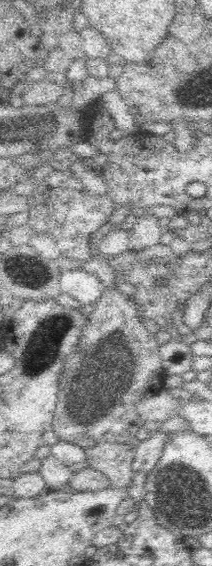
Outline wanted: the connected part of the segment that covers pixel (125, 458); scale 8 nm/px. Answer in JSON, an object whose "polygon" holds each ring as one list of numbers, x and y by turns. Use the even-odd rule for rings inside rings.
{"polygon":[[107,441,96,444,85,451,87,467,103,473,111,488,127,488,131,485,136,446]]}

